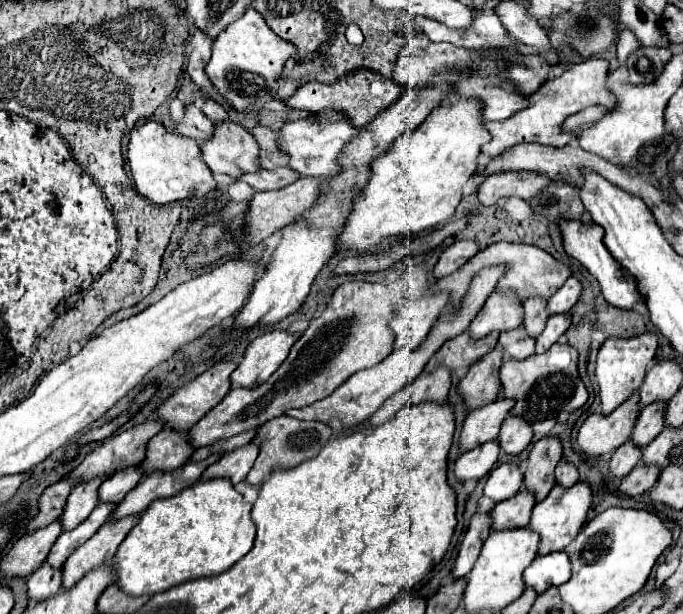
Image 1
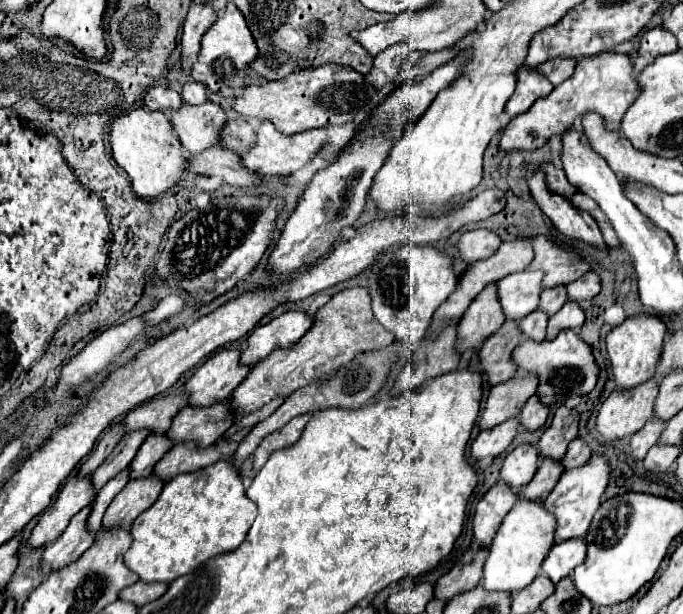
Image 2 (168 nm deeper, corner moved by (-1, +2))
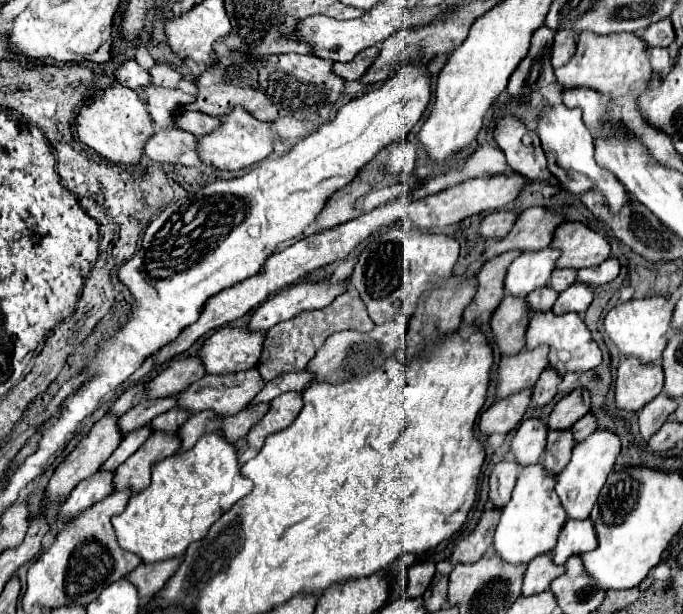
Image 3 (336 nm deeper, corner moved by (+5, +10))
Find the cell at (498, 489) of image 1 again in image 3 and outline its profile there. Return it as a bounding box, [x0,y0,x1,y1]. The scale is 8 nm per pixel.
[510,418,548,466]

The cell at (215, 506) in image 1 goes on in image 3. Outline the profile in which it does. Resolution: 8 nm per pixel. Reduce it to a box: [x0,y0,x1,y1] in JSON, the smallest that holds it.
[112,432,254,564]

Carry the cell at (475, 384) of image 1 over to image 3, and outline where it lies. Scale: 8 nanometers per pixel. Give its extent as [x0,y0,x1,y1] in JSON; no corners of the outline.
[490,296,530,356]

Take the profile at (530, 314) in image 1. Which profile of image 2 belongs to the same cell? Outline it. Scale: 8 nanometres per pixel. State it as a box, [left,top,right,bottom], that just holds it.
[540,286,568,316]

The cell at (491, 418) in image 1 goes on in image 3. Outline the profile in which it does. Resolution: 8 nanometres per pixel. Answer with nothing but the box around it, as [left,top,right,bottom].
[496,348,548,400]

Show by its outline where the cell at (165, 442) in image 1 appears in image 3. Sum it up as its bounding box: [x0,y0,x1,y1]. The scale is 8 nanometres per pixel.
[178,368,264,416]

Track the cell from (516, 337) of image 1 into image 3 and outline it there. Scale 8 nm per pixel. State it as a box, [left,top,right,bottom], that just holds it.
[526,286,558,312]

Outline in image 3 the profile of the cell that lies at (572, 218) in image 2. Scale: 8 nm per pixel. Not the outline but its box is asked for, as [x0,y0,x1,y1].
[494,118,558,186]

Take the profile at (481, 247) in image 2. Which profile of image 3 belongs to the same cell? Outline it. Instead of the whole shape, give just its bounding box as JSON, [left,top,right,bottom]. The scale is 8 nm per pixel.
[478,210,516,238]

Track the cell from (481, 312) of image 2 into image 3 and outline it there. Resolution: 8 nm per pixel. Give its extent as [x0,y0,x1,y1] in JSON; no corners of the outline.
[462,250,520,324]

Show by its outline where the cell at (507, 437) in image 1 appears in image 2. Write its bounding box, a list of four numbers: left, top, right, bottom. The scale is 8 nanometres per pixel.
[520,396,548,430]

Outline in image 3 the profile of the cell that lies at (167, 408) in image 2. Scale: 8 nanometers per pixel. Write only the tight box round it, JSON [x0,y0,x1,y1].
[146,358,206,400]

